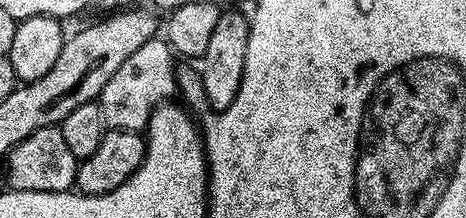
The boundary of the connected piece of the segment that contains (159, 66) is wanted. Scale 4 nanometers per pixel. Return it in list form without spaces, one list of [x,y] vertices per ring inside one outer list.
[[[155,38],[138,48],[120,66],[102,89],[98,101],[109,129],[143,131],[157,106],[167,103],[177,91],[174,83],[174,53],[165,39]]]

